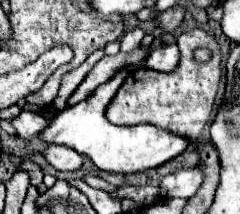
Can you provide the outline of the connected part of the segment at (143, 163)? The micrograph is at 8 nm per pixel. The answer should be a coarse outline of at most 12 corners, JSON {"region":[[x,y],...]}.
{"region":[[128,70],[56,112],[46,144],[100,170],[144,172],[182,154],[178,134],[106,118]]}

